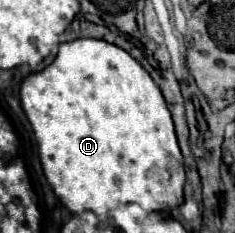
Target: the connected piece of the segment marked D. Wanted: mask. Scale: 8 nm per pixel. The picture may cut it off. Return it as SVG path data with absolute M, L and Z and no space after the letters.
M90 37L62 43L48 67L24 79L20 99L38 141L44 175L56 197L72 213L94 211L96 215L104 215L126 203L138 203L146 211L166 211L182 205L186 173L172 115L160 87L128 51L104 39Z

